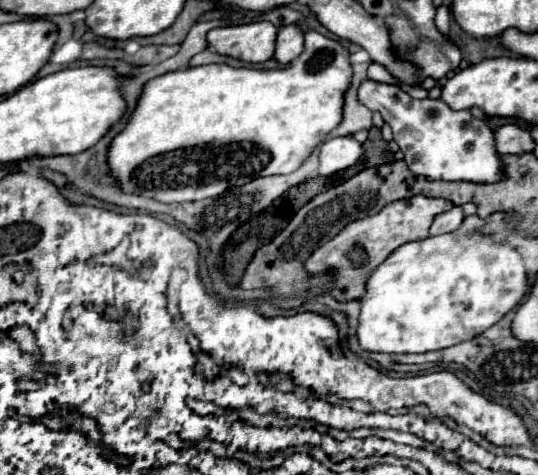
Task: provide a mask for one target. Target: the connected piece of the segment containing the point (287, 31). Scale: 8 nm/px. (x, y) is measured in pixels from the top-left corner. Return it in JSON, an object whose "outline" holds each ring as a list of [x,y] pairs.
{"outline":[[[299,26],[279,28],[273,58],[285,66],[291,60],[295,60],[301,54],[301,50],[303,50],[303,28],[299,28]]]}

